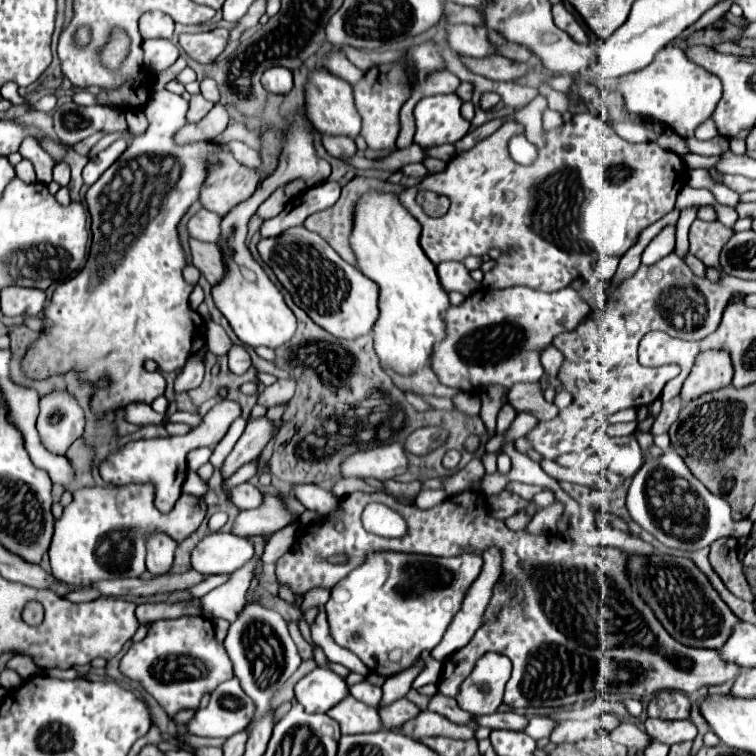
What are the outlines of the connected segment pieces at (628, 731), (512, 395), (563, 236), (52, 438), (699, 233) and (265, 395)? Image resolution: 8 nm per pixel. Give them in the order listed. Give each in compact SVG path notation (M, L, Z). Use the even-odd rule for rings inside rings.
M622 722L614 732L610 732L610 736L614 742L626 748L636 748L636 750L646 750L654 742L652 736L648 736L644 730L640 730L630 722Z
M522 382L516 384L514 390L508 390L508 402L516 412L528 412L538 422L552 420L558 414L558 406L544 400L540 382Z
M578 112L570 122L544 132L544 146L538 148L538 158L530 166L514 162L508 154L508 142L518 134L524 134L522 124L504 122L472 150L450 158L442 172L428 174L420 184L406 188L400 194L400 202L422 224L420 244L432 264L482 256L490 248L500 248L504 252L504 256L496 260L494 268L484 274L484 288L528 286L540 292L556 292L576 280L578 274L590 270L598 258L620 258L636 244L638 234L646 226L670 212L680 180L686 180L688 174L688 168L678 154L660 148L656 142L628 144L592 112ZM419 190L442 192L452 202L450 210L442 218L428 216L416 201Z
M54 392L40 400L38 434L52 454L66 454L70 444L84 432L84 412L68 392Z
M696 219L689 230L690 252L696 258L700 258L706 266L720 270L720 266L716 266L720 246L724 246L724 242L730 238L730 234L732 234L732 230L726 228L718 220L704 222Z
M294 378L288 380L278 380L276 384L264 388L264 392L258 396L258 404L262 404L264 408L272 408L272 406L280 406L284 402L288 402L294 394Z

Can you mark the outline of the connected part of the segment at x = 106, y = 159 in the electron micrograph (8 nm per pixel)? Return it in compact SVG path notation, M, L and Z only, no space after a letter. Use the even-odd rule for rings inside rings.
M116 140L106 150L102 150L96 158L88 160L88 164L84 168L84 184L86 186L92 186L116 162L116 158L126 150L126 146L128 144L124 140Z

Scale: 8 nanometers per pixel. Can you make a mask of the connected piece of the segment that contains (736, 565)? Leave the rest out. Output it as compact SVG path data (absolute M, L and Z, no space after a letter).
M720 538L710 546L710 566L714 568L714 572L722 578L724 586L738 598L746 600L746 602L754 602L754 596L750 592L750 586L744 578L742 572L742 564L736 556L738 550L738 542L736 538Z

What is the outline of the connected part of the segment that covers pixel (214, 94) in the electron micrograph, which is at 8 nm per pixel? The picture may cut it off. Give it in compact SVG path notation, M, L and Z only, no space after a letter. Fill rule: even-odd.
M206 78L200 82L200 88L202 88L202 96L210 102L218 102L220 100L220 92L216 90L216 82L212 82L212 78Z

